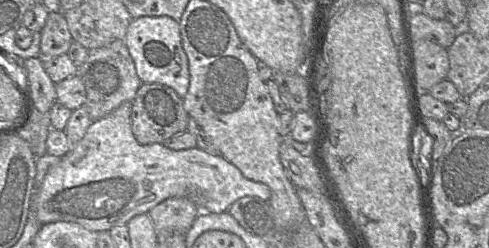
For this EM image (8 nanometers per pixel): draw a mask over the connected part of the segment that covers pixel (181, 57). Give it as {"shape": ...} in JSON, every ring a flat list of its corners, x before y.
{"shape":[[168,16,132,19,125,43,142,83,159,83,175,90,181,98,185,97,190,84,189,63,182,46,178,22]]}

